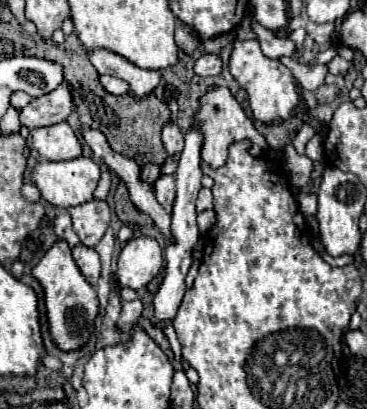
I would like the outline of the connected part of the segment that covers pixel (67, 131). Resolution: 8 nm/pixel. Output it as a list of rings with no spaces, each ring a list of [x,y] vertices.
[[[66,121],[32,129],[30,145],[46,161],[66,161],[82,155],[82,145]]]

